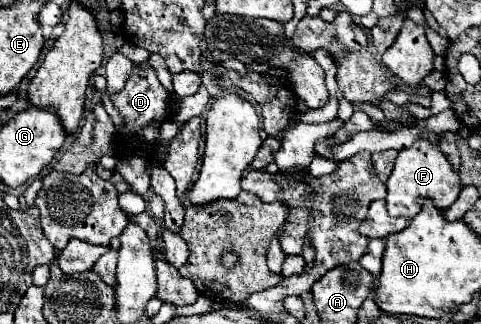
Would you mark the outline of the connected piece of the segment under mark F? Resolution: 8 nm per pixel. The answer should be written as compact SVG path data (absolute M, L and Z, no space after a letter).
M418 139L410 149L402 149L398 153L396 165L392 169L392 175L388 177L386 187L388 187L388 195L386 195L388 215L404 217L404 219L412 219L420 211L424 199L432 199L436 209L446 211L462 191L460 175L452 171L452 165L442 155L440 145L432 145L426 139Z

